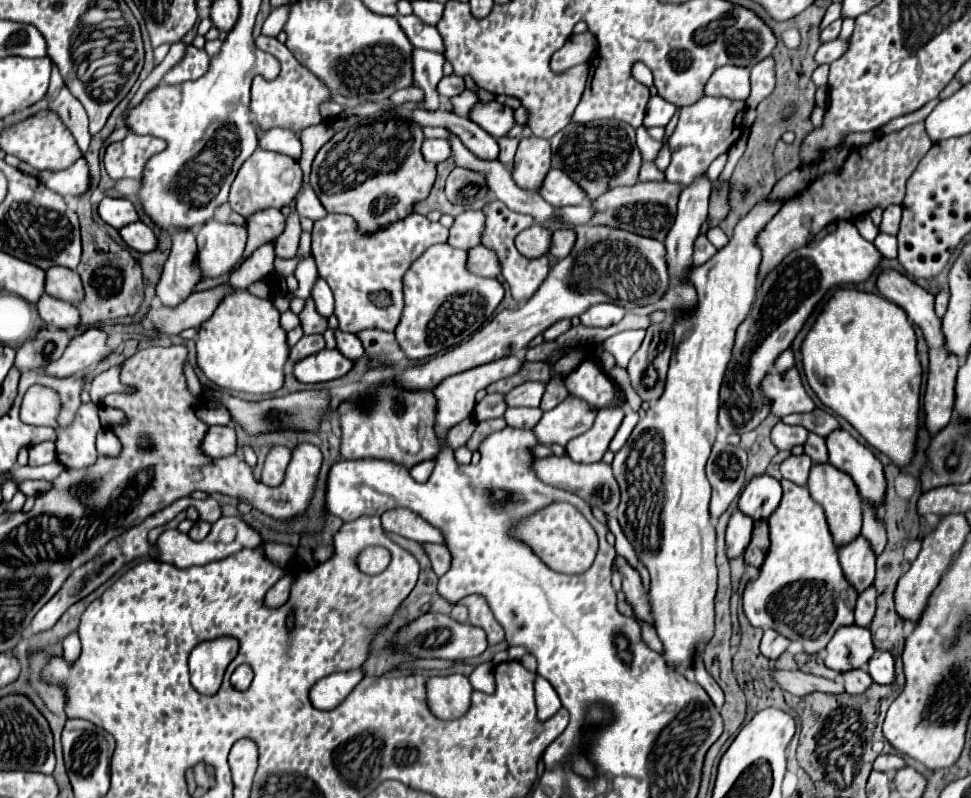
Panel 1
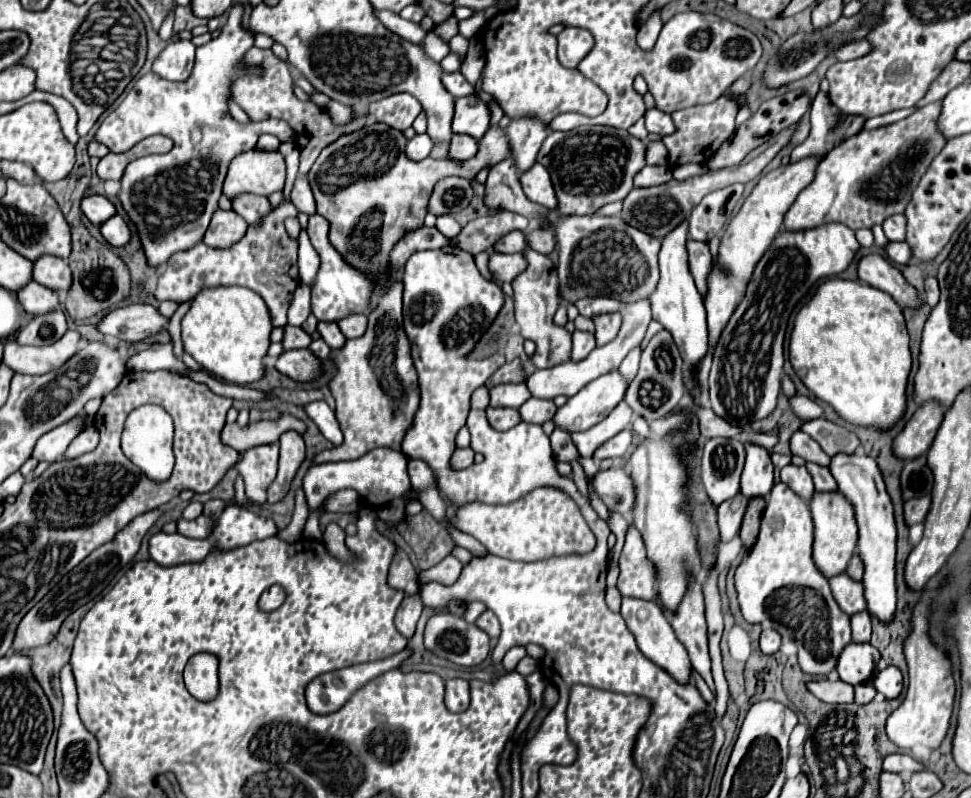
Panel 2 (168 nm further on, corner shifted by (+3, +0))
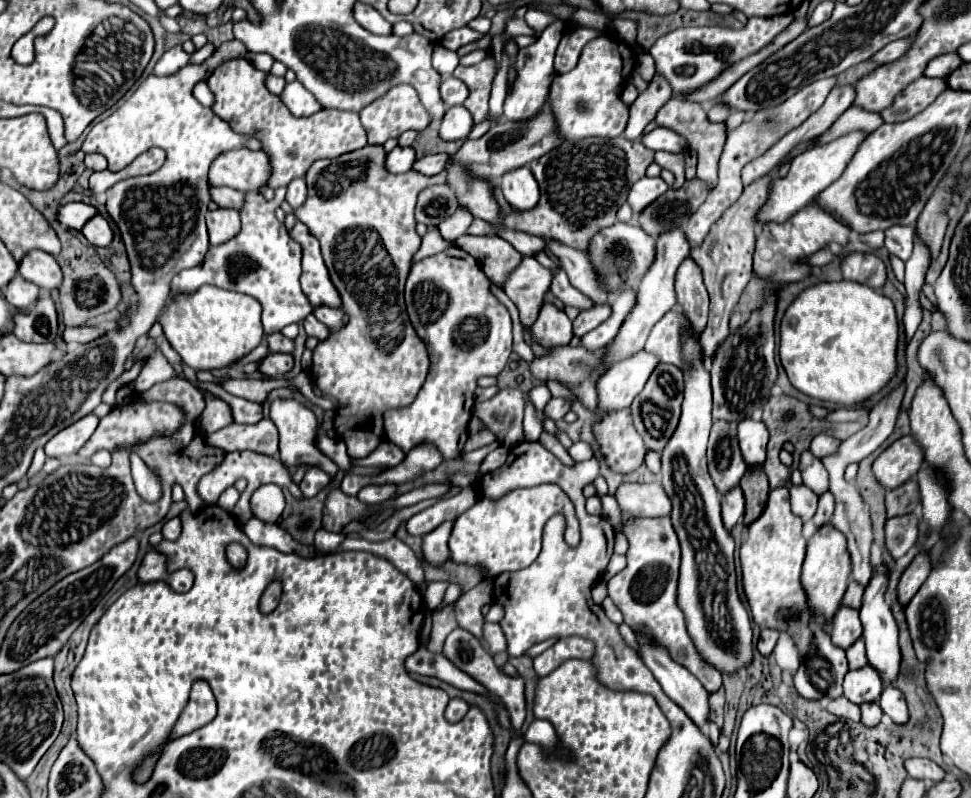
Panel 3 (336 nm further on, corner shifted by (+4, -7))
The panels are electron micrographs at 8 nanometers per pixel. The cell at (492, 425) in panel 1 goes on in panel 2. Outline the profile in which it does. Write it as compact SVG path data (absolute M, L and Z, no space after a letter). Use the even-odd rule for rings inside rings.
M488 407L486 409L486 415L488 415L488 423L496 429L496 431L506 431L506 429L512 429L514 425L520 423L520 417L518 417L518 411L516 409L504 409L504 407Z

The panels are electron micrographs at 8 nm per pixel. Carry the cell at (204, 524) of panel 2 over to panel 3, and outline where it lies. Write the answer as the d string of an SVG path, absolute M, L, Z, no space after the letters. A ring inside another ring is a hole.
M179 518L167 520L165 526L163 526L163 530L161 530L161 534L163 534L163 538L167 538L167 540L179 538L179 534L181 534L181 520L179 520Z

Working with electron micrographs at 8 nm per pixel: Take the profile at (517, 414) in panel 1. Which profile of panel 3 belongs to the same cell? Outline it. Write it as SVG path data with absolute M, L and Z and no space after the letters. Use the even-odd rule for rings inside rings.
M551 398L545 408L545 414L553 420L561 420L561 418L565 418L565 414L569 410L571 410L571 402L565 402L565 398Z

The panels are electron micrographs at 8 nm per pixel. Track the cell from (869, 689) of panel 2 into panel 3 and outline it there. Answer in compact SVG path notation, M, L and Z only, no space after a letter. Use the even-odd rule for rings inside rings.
M877 702L875 704L863 704L861 706L861 722L865 726L873 728L873 726L877 726L881 722L881 718L883 718L883 710L879 708Z

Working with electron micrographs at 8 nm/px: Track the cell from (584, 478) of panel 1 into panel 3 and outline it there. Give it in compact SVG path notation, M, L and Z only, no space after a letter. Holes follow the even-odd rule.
M659 482L621 484L617 490L619 508L631 516L657 518L671 514L671 500Z

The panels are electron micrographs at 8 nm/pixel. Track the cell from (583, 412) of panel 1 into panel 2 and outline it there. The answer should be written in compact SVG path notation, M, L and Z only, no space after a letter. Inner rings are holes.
M618 371L602 375L594 383L582 387L578 395L572 395L566 405L554 413L552 421L558 429L568 433L586 431L608 417L608 413L622 401L624 391L626 383Z

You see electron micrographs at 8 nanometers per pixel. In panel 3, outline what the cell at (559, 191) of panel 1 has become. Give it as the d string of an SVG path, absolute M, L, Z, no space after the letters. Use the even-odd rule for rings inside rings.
M527 166L503 174L501 192L505 200L517 210L529 210L539 202L539 186Z

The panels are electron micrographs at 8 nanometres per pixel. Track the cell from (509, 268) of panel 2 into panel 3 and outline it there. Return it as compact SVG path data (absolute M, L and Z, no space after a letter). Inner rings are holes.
M523 256L519 268L509 276L505 294L515 302L523 326L531 326L537 320L551 280L553 272L549 268L543 268L533 256Z

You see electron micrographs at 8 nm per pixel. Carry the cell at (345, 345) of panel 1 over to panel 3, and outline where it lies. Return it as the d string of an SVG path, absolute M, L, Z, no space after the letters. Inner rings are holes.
M309 314L309 318L303 320L303 328L305 328L307 336L315 336L315 338L319 338L319 340L325 340L325 338L329 336L329 328L323 326L313 314Z

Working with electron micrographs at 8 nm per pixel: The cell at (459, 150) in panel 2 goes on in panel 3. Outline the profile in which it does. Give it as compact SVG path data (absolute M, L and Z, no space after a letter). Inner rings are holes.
M433 154L433 156L423 156L417 162L413 162L413 170L417 170L419 174L425 176L435 176L443 170L447 162L447 154Z

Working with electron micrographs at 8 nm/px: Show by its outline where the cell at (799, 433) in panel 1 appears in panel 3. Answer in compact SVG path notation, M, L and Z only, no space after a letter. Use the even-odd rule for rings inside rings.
M803 452L801 462L799 462L799 472L803 476L803 484L807 488L811 488L817 496L825 494L829 488L829 474L823 466L823 462L813 456L811 452Z

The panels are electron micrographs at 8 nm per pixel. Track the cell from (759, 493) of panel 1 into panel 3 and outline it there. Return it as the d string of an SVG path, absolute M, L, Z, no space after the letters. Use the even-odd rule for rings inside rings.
M745 418L739 422L739 446L747 466L761 468L765 462L765 448L767 448L767 428L763 422L753 418Z

